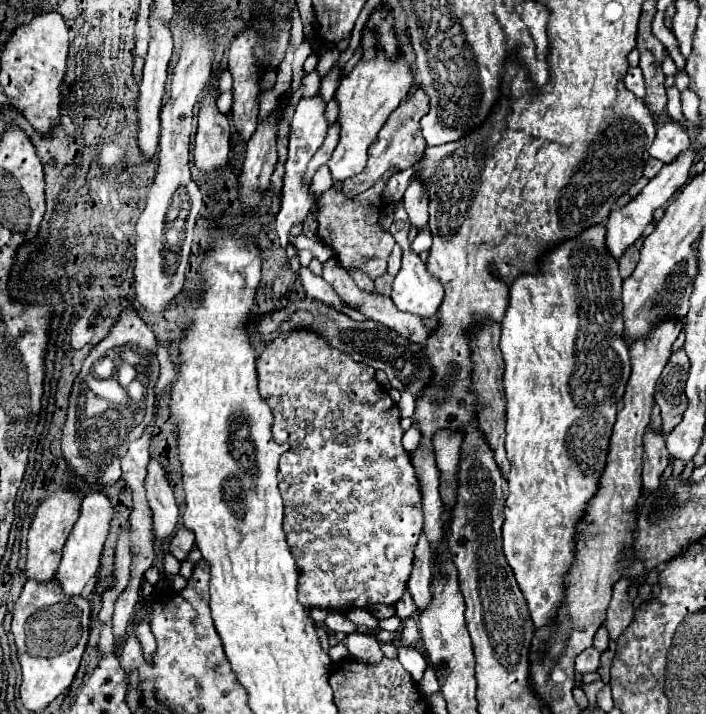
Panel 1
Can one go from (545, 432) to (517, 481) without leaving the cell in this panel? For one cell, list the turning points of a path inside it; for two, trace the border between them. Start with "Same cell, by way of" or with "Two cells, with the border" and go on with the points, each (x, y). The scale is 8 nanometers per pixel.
Same cell, by way of (536, 461)

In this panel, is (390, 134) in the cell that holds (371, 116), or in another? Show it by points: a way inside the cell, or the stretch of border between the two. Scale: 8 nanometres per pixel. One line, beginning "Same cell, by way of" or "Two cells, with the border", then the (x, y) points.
Two cells, with the border (368, 151), (370, 146), (376, 141), (380, 130), (386, 125), (388, 118), (400, 105)

